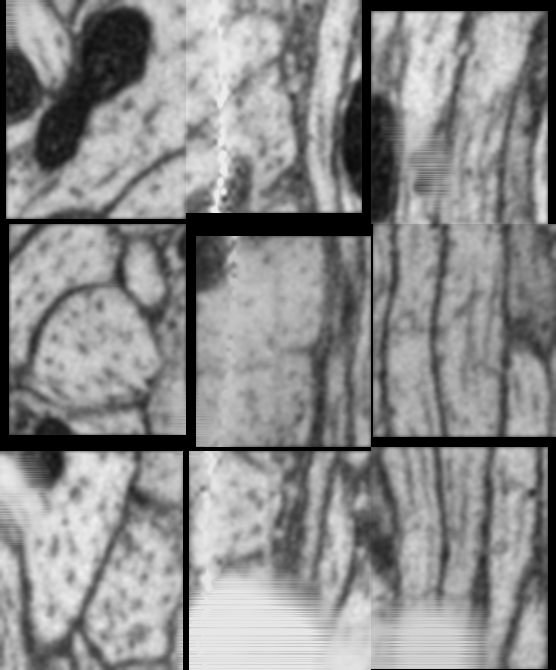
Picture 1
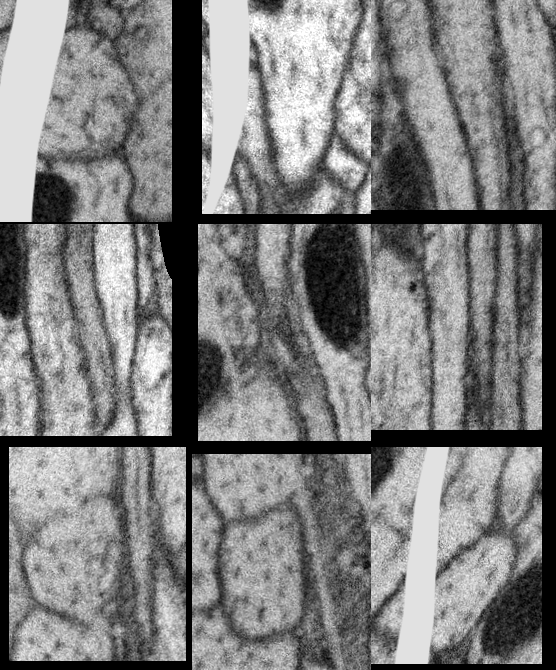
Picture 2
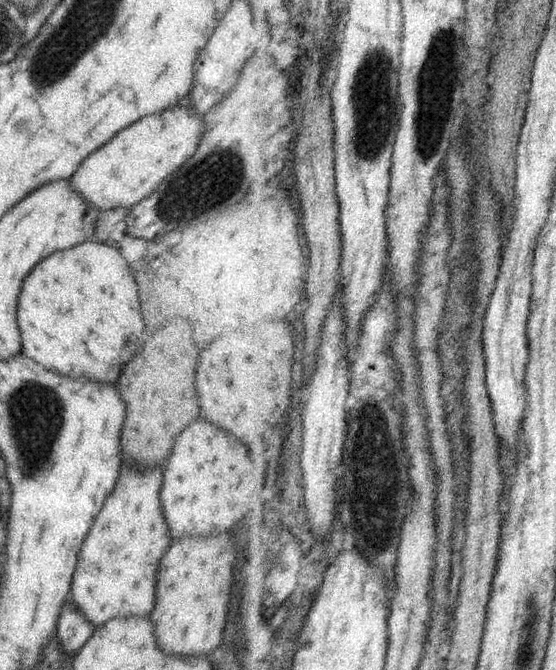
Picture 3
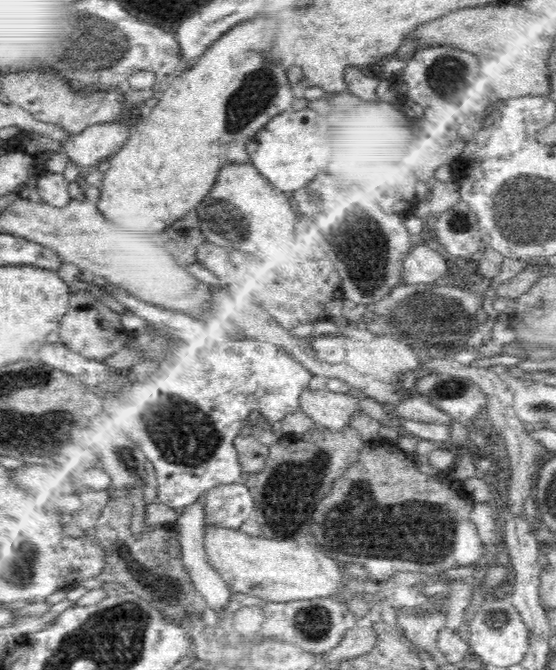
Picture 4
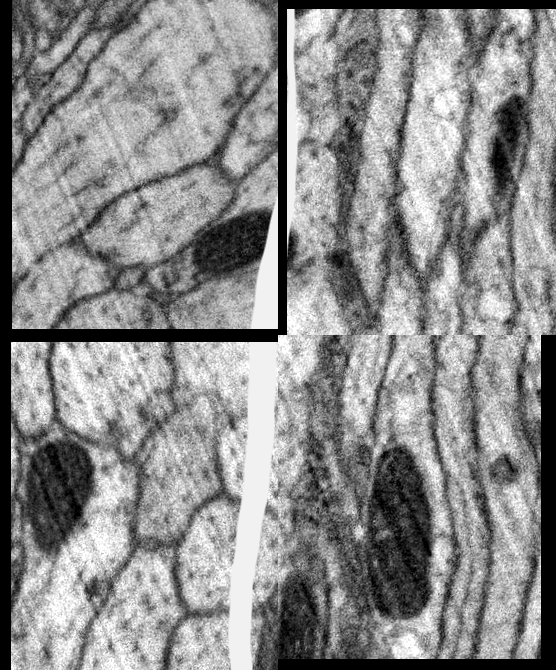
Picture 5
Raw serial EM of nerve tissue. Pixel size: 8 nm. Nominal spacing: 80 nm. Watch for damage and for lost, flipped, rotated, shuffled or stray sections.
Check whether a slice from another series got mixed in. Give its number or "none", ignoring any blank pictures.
4

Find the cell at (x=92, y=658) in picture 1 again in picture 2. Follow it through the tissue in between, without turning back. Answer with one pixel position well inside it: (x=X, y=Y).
(x=345, y=169)

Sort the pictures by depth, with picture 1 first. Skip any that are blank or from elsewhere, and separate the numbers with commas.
1, 2, 3, 5

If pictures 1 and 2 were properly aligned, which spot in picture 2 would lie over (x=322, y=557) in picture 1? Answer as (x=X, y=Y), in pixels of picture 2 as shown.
(x=354, y=484)

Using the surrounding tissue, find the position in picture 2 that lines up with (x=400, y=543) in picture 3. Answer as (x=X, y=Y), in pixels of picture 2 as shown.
(x=427, y=245)

